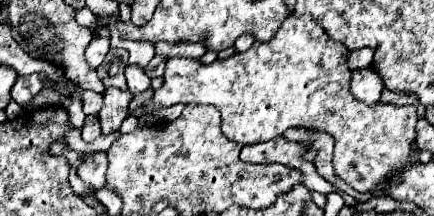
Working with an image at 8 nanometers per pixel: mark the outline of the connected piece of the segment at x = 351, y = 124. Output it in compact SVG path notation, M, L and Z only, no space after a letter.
M289 16L287 22L279 28L279 32L269 42L253 42L253 46L245 52L235 52L227 60L215 60L209 66L191 58L169 58L165 66L165 84L161 90L155 90L153 98L131 112L133 116L151 114L155 110L173 106L173 104L213 104L221 112L221 130L229 140L243 144L267 142L281 136L287 128L301 126L317 132L327 132L335 138L333 152L333 168L335 174L345 180L357 192L371 192L379 184L383 184L395 170L401 170L411 162L413 140L415 140L415 124L417 114L415 106L395 106L395 104L375 104L367 106L349 90L351 70L347 66L349 50L331 40L323 26L319 26L313 18L295 18Z

